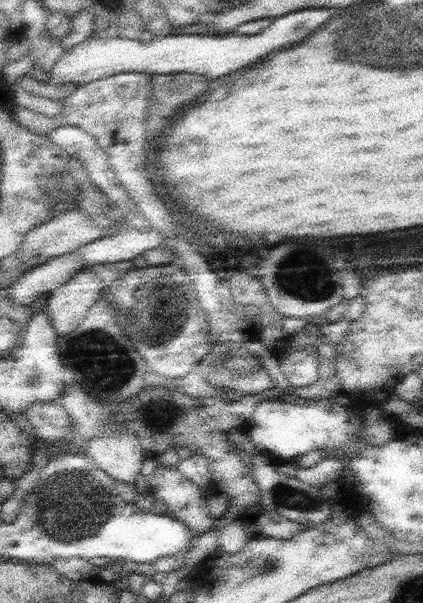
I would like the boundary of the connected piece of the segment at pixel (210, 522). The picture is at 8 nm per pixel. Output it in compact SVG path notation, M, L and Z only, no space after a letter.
M159 462L149 482L152 495L158 496L166 505L166 514L186 522L196 534L209 531L219 521L211 518L207 499L197 492L191 482L183 478L178 467L165 468Z

